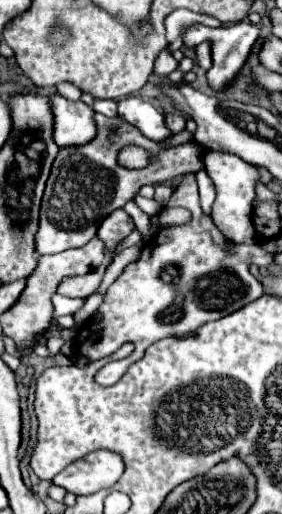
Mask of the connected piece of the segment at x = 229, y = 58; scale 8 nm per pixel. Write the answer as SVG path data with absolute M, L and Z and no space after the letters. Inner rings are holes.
M194 24L184 34L184 44L190 46L192 42L200 44L204 40L212 42L212 68L207 72L206 76L208 84L212 86L212 90L220 92L220 90L224 90L230 84L230 80L242 68L242 64L248 58L250 50L252 50L252 44L256 42L258 36L260 36L260 30L256 26L252 26L252 24L230 24L230 26L222 26L222 28L206 28L206 26ZM192 38L198 38L198 40L192 40Z

